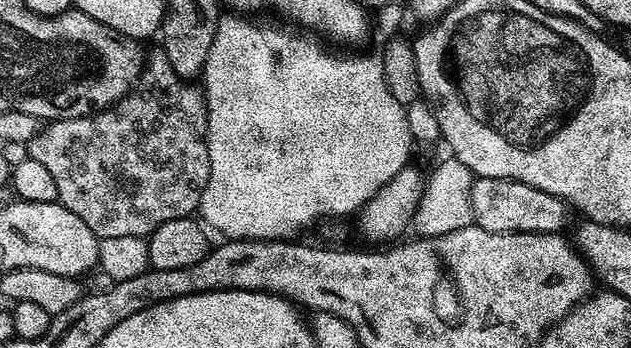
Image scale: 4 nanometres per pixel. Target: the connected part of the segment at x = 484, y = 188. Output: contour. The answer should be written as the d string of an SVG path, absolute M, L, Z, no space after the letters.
M475 177L472 188L474 225L501 234L553 234L566 222L567 203L540 188L507 178Z

